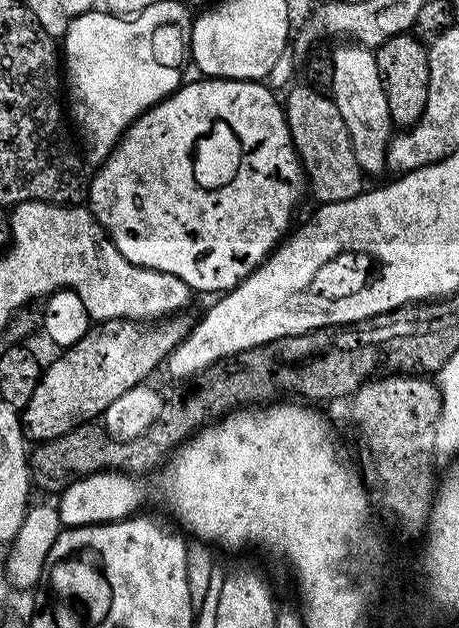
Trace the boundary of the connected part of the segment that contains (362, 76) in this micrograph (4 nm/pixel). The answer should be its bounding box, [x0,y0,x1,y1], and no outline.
[330,46,394,177]

